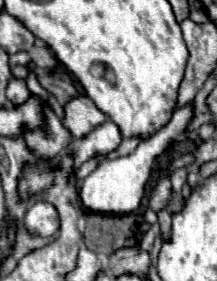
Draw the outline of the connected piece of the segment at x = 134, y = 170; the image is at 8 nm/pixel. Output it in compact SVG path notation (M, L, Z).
M188 104L188 106L180 108L180 110L176 110L166 126L162 126L150 138L140 142L138 148L132 154L120 156L120 158L104 158L96 166L96 170L82 180L82 186L80 186L80 200L82 200L82 204L88 210L100 212L100 214L130 214L130 212L134 212L140 206L140 200L144 196L144 188L146 188L146 182L150 178L154 160L174 140L182 140L184 138L184 132L186 132L186 126L188 126L190 118L192 118L192 112L190 112L190 104Z

